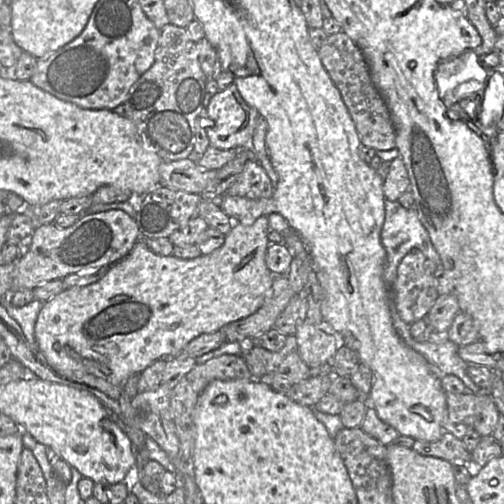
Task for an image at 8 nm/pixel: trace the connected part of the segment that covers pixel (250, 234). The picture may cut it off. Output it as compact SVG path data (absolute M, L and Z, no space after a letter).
M261 216L249 222L235 222L231 231L225 235L225 241L221 247L210 254L200 255L192 259L182 259L174 255L161 256L153 252L146 245L145 240L139 238L131 252L124 259L110 266L99 281L87 286L72 287L63 290L43 304L34 328L38 349L44 355L49 365L56 371L81 371L102 378L115 386L123 386L131 376L139 375L156 360L179 355L184 347L199 335L214 333L231 322L252 315L262 306L275 277L265 262L267 248L270 245L268 241L269 230L270 226L267 216Z

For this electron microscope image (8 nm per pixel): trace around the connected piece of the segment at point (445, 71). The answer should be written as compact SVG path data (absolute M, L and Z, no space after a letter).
M466 51L456 58L441 62L434 77L440 98L444 101L449 93L468 81L483 83L486 71L479 64L477 55L473 51Z

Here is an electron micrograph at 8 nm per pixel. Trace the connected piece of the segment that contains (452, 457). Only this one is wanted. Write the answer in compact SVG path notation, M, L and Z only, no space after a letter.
M445 432L439 440L434 442L415 440L412 449L424 456L447 460L452 465L465 464L472 460L463 441L448 432Z

